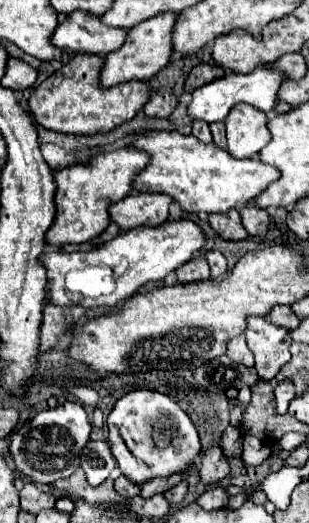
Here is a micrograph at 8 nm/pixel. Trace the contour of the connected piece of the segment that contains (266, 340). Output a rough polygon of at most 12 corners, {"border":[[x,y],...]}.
{"border":[[250,316],[246,342],[262,380],[290,360],[290,332]]}

